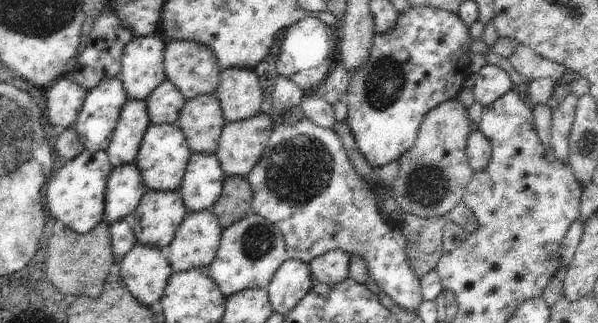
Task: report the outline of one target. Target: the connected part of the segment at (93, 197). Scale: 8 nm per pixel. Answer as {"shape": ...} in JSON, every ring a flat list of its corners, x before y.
{"shape":[[85,149,80,155,52,172,44,187,44,204,51,221,60,220,66,227,79,234,88,233,96,227,96,224,103,220,105,189,112,168,106,151]]}

